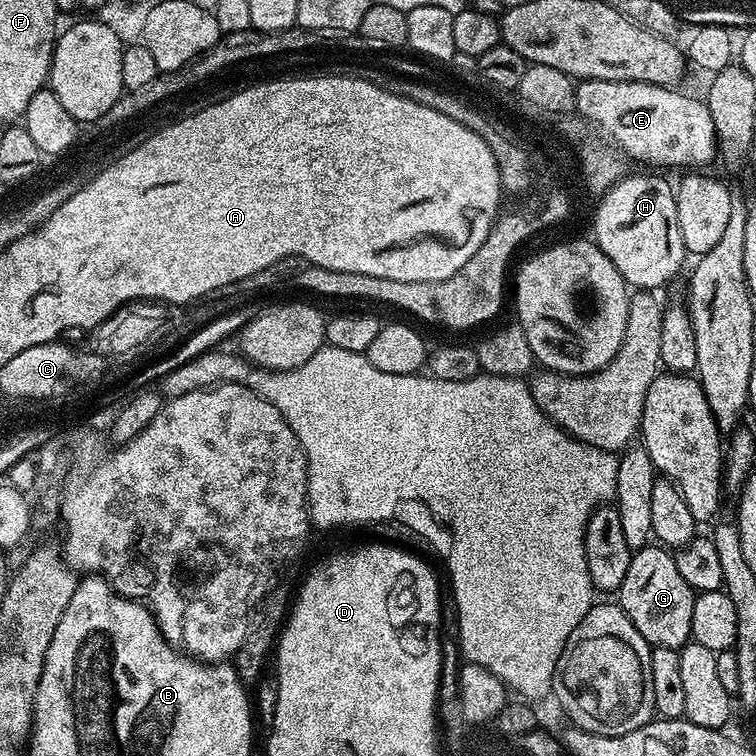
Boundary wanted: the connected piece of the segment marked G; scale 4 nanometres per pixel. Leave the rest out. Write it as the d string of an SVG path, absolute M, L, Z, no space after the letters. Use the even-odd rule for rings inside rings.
M652 547L633 551L626 578L622 578L622 586L618 590L618 603L630 622L634 622L638 634L642 634L653 648L679 650L692 640L690 618L694 618L697 593L688 585L686 578L682 578L675 555L666 547Z

